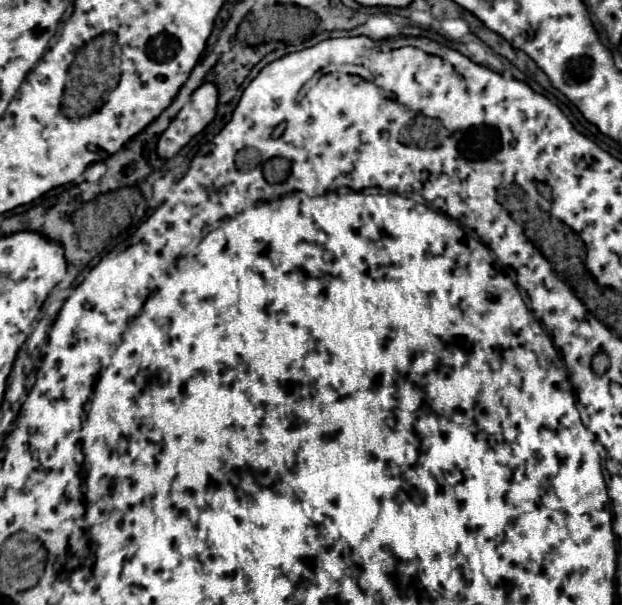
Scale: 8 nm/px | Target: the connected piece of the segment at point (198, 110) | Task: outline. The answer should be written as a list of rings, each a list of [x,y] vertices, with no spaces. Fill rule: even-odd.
[[[212,82],[202,84],[194,92],[194,102],[190,98],[190,102],[162,132],[158,140],[158,156],[172,158],[180,148],[184,148],[190,142],[190,138],[200,134],[214,120],[216,106],[218,106],[218,86]]]

